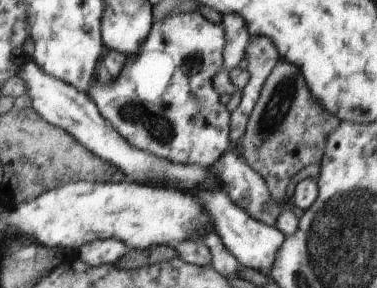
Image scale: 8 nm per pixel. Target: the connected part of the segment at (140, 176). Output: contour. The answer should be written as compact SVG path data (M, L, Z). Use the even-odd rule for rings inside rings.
M23 57L23 66L17 72L19 78L25 80L27 84L27 96L31 98L31 108L45 118L52 126L59 126L65 130L72 138L75 138L79 144L83 144L87 150L91 150L95 156L99 156L101 160L117 166L119 171L125 172L129 176L130 181L137 180L165 180L169 184L181 186L181 188L193 188L197 186L197 190L220 190L219 180L215 178L215 174L209 168L201 168L201 166L185 166L185 164L173 164L169 160L157 158L153 154L147 154L141 150L137 150L135 146L129 145L118 133L115 128L100 117L99 110L95 106L95 102L83 92L79 92L73 86L45 74L41 68L34 62L32 58Z

